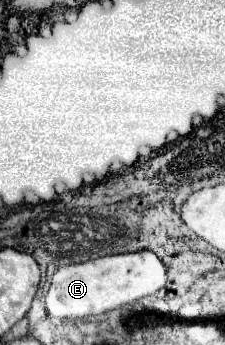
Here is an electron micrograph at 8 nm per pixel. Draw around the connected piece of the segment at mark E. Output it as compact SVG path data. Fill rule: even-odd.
M150 250L134 254L116 254L106 258L96 258L82 264L62 266L52 276L50 290L46 294L46 310L52 318L88 318L98 316L138 298L156 294L166 286L166 266Z

